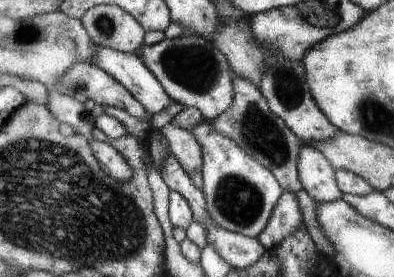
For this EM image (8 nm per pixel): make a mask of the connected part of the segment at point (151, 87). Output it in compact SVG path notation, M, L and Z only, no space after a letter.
M98 46L92 64L120 81L152 116L165 111L172 103L163 85L134 52L126 53Z

